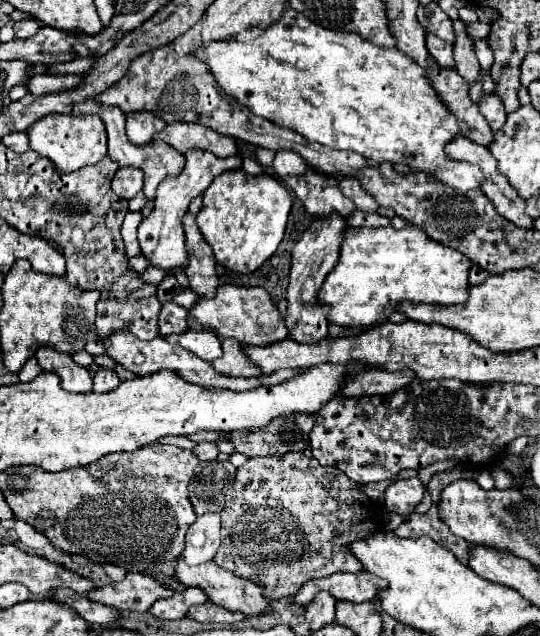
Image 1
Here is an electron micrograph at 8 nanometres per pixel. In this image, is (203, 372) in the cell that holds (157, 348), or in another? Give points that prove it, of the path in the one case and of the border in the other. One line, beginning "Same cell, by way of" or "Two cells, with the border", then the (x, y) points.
Same cell, by way of (168, 363), (203, 369)

